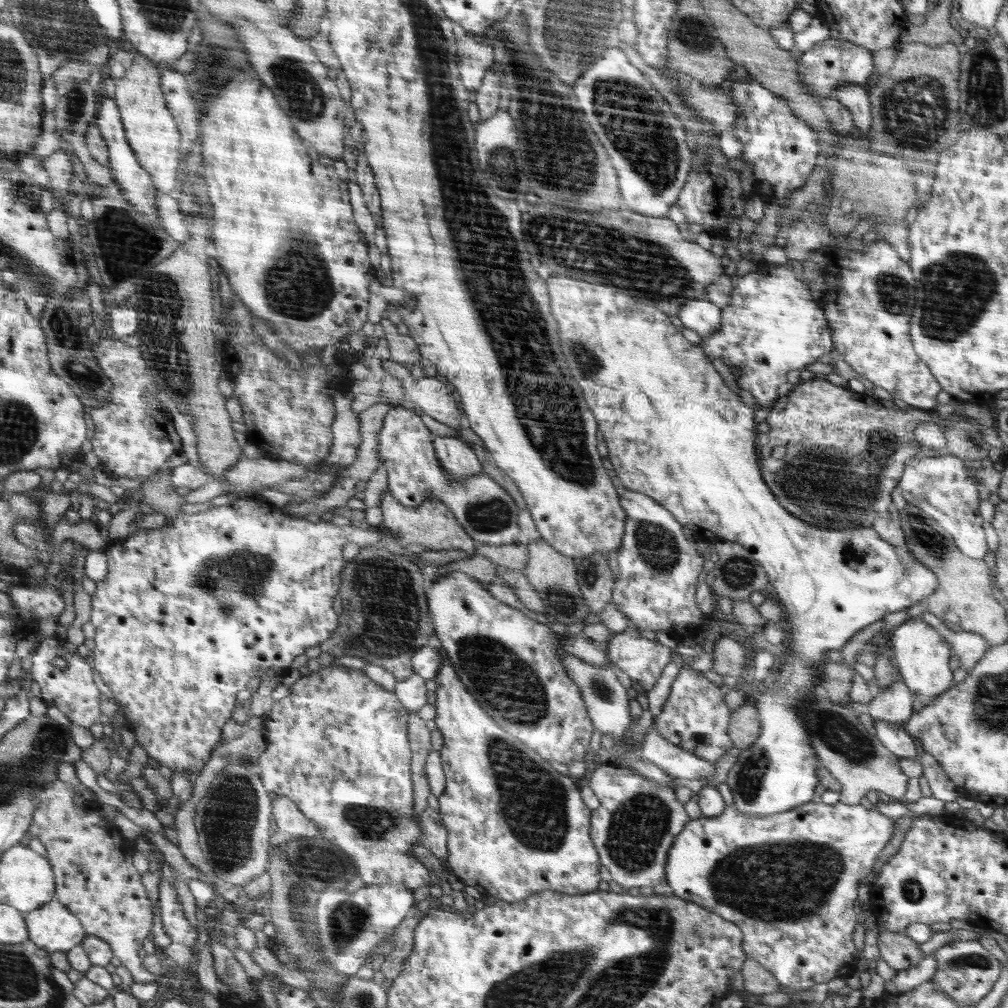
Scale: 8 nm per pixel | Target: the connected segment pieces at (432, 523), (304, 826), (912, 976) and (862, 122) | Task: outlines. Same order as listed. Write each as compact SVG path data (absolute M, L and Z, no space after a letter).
M383 493L379 507L383 516L382 527L402 538L402 542L421 544L430 551L463 550L469 558L474 556L477 542L465 531L455 514L441 500L432 497L417 507L406 508L390 493Z
M279 795L278 798L275 798L272 802L272 810L271 814L273 817L273 821L276 823L276 830L278 832L272 833L269 842L269 859L270 859L270 850L272 848L277 848L277 846L282 847L283 843L286 841L292 840L293 838L302 838L302 837L319 837L318 826L312 822L312 820L308 820L307 816L302 814L299 808L285 796Z
M930 954L928 957L924 957L924 960L918 964L906 970L897 971L896 977L892 981L886 982L885 990L891 996L908 992L919 984L930 980L934 972L936 972L936 965L934 954Z
M843 84L834 89L834 96L851 112L853 126L856 133L866 138L865 142L871 144L869 138L869 128L871 125L871 106L869 103L869 93L865 86L859 84Z

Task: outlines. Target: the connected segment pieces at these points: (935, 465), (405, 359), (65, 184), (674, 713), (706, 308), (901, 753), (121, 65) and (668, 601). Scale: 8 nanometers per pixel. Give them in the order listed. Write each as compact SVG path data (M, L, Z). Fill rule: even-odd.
M946 452L934 457L916 454L906 463L897 486L902 490L906 502L934 519L953 538L964 556L983 560L989 549L982 527L980 492L977 479L966 461Z
M387 315L383 317L380 324L383 326L385 339L388 342L390 358L395 362L405 365L412 364L413 369L411 375L414 381L418 381L425 377L426 375L419 365L419 362L423 358L416 341L408 335L404 336L397 333L396 330L394 330L394 325L392 324L391 319Z
M60 151L45 156L42 160L44 170L48 172L50 184L47 188L54 195L58 202L54 206L64 206L63 201L71 196L71 181L74 179L72 163L66 153Z
M683 668L679 676L680 680L674 680L672 692L653 726L662 739L674 744L674 747L678 746L708 762L717 762L732 748L728 731L730 710L724 704L724 694L708 680L698 680L700 674L689 668Z
M706 297L682 303L677 316L680 318L679 322L698 333L700 337L708 338L710 334L718 332L717 328L721 326L720 306Z
M874 719L874 728L876 729L876 738L880 743L896 757L910 758L916 756L916 746L912 736L906 731L890 723L880 722Z
M118 47L114 49L110 56L106 69L106 75L114 80L114 100L116 100L120 108L121 119L124 121L125 135L129 139L129 145L136 152L137 160L141 163L141 167L146 172L149 172L158 191L174 195L178 186L178 168L182 155L181 131L178 132L178 128L176 128L176 118L168 112L169 107L161 89L160 67L149 57L140 54L135 49L124 51Z
M626 489L621 496L621 503L622 508L625 508L628 513L628 518L625 540L623 540L623 547L618 550L617 557L620 575L618 581L614 583L610 602L620 609L630 620L630 624L644 630L663 630L678 642L690 643L690 640L693 640L698 633L704 632L704 620L706 620L706 614L702 614L695 599L696 580L702 572L704 558L696 552L694 544L686 540L684 532L676 530L676 528L682 528L676 522L677 517L653 497Z

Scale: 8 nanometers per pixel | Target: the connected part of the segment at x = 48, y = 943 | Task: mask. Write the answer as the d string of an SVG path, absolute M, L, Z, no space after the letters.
M60 900L26 914L30 940L48 952L67 952L84 942L81 920Z

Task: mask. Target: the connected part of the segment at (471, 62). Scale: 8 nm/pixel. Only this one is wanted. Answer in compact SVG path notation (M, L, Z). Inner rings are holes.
M470 34L458 38L458 60L462 62L461 78L466 89L476 91L487 74L486 70L492 66L488 43Z

